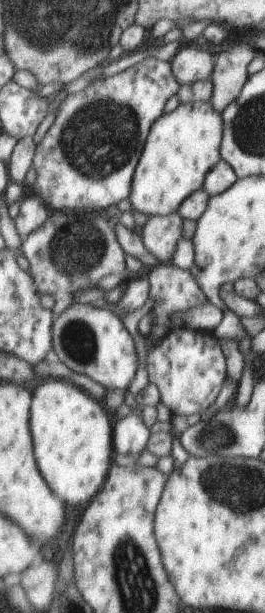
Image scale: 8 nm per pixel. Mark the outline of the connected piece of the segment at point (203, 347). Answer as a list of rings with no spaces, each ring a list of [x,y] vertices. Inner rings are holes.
[[[174,328],[167,332],[166,335],[157,341],[154,347],[143,348],[142,353],[145,355],[145,369],[147,373],[148,384],[154,385],[158,389],[160,396],[160,408],[168,409],[172,416],[176,413],[171,407],[178,407],[180,411],[186,411],[186,405],[194,405],[194,409],[206,409],[208,405],[214,403],[224,379],[226,379],[226,354],[222,347],[218,347],[216,339],[208,333],[198,333],[190,329]]]

